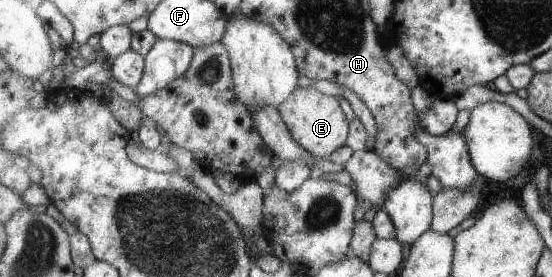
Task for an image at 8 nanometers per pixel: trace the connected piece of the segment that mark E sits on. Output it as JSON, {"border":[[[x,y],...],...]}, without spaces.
{"border":[[[297,87],[294,93],[278,108],[283,120],[291,129],[293,138],[317,158],[329,157],[337,148],[348,144],[350,120],[337,97],[319,92],[315,87]]]}

